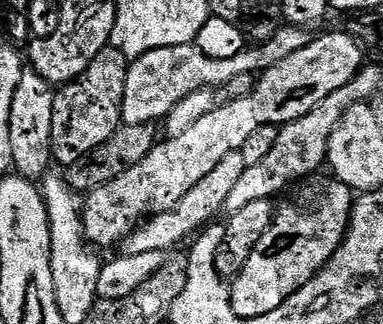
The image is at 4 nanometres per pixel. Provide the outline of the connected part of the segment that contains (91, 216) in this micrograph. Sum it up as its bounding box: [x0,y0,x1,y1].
[81,31,348,246]

